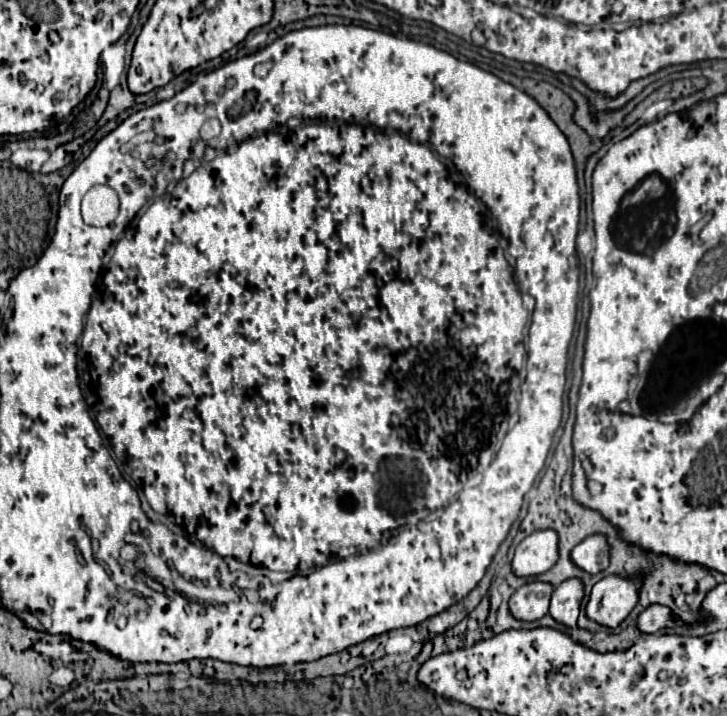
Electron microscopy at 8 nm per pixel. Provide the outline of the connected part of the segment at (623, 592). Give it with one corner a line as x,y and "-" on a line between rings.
608,575
600,579
590,593
586,615
600,625
616,627
638,603
642,579
642,575
630,575
628,579
620,575

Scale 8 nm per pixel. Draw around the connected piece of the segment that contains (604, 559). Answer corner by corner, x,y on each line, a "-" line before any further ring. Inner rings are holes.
590,535
588,539
584,539
582,543
578,543
572,549
570,557
578,567
596,575
596,573
604,571
610,563
608,539
604,539
604,535

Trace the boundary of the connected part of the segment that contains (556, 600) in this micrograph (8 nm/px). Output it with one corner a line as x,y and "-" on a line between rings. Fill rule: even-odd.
566,579
560,583
552,595
550,601
550,615
564,623
566,627
576,627
578,615
580,615
580,603
584,599
584,583
582,579

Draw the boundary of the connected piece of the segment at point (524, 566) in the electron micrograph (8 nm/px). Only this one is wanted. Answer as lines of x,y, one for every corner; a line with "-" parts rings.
540,529
528,535
514,553
512,569
518,577
540,575
558,561
558,535
554,529

